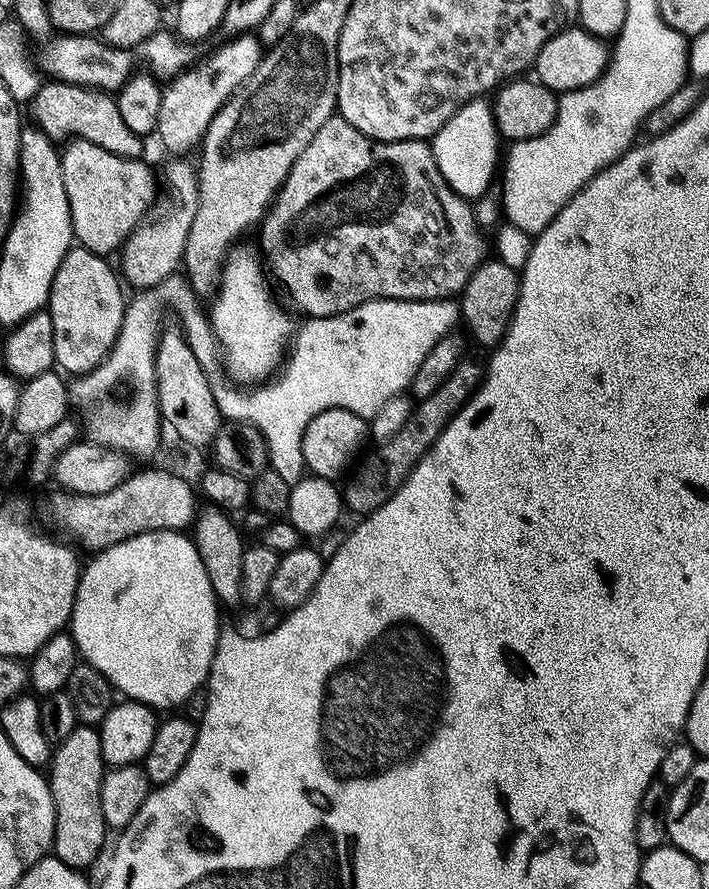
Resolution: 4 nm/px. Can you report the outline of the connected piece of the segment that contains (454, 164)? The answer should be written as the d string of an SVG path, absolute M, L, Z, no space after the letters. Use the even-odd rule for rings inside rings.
M484 98L472 100L459 108L430 140L442 178L446 178L449 186L467 200L480 197L489 188L495 172L497 175L500 164L498 142L500 135L493 116L493 105Z

